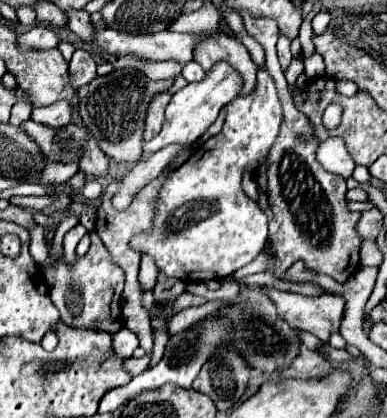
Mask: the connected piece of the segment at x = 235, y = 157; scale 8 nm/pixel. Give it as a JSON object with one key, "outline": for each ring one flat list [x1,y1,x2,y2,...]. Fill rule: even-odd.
{"outline":[[260,69,256,89,250,95,236,97,234,101,230,101,226,105,224,129,218,135,210,137,206,143,202,143,202,147,198,151,194,151,182,167,174,169,166,177,166,181,162,183,162,189,158,193,152,229,132,237,130,249,150,255,154,259,156,267,166,277,174,277,184,283,224,279,224,277,232,275,236,269,248,265,266,245,268,219,262,213,262,209,244,195,242,173,246,169,258,169,266,161,268,151,280,131,280,123,282,123,282,107,280,107,278,95,276,95,274,81,266,69]]}

